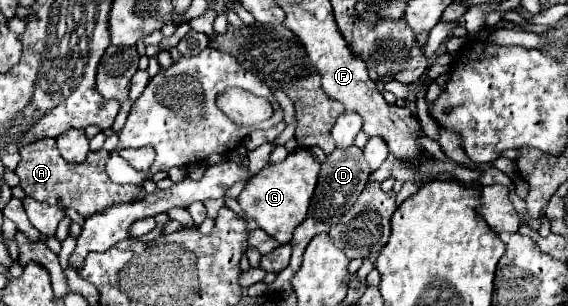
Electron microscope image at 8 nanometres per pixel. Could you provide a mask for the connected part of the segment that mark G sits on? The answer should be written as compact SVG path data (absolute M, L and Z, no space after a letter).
M308 150L292 152L284 162L268 164L258 172L258 176L250 178L246 188L238 196L238 204L244 210L244 216L252 218L268 236L272 236L278 244L288 244L292 240L294 228L306 218L318 174L320 162Z

